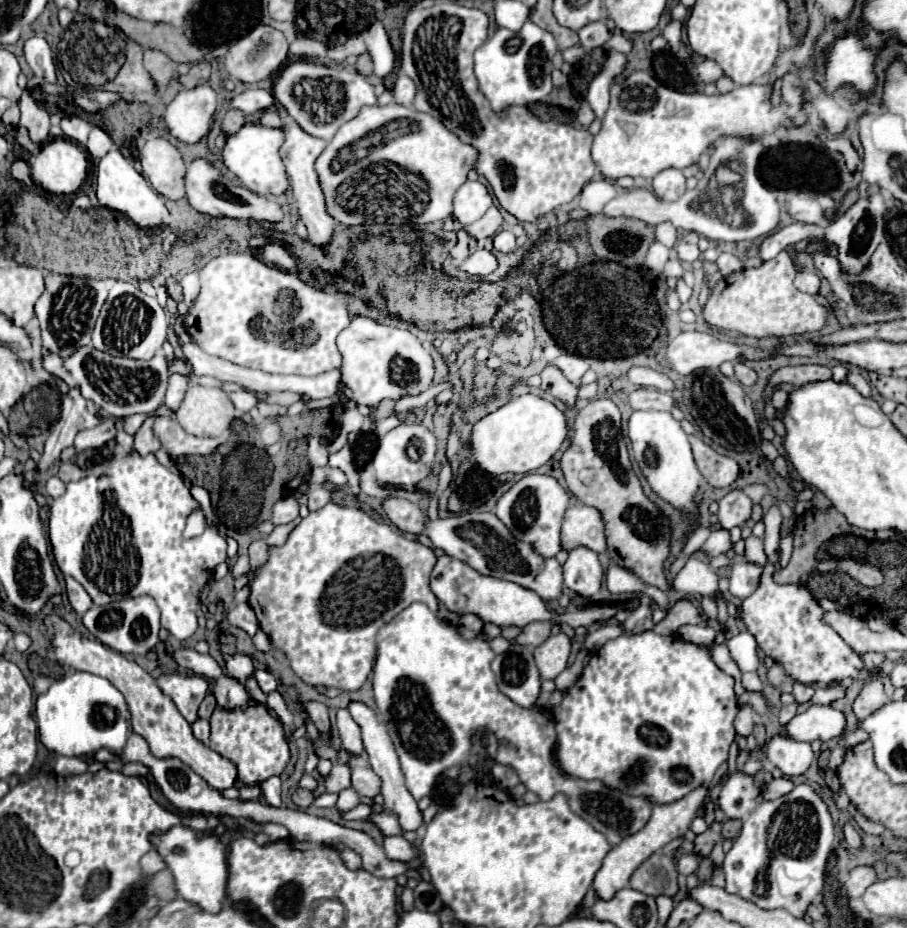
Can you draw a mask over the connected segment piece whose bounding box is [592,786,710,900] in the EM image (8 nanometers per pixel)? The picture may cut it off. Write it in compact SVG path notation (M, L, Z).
M698 786L698 788L694 788L690 794L686 794L682 800L676 800L676 802L670 802L670 804L656 804L654 810L652 810L652 816L650 816L648 824L646 824L640 832L636 832L636 834L624 838L624 840L622 840L618 846L614 846L614 848L608 852L608 856L604 858L604 864L602 864L602 868L598 870L598 874L596 874L596 878L594 878L594 884L592 884L592 886L596 888L596 896L598 896L598 898L604 898L604 900L612 898L620 888L626 888L626 886L628 886L632 872L634 872L650 854L658 852L658 850L664 848L666 844L670 844L672 840L680 838L680 836L690 828L690 824L692 824L692 820L694 820L694 814L696 814L696 810L704 804L708 792L710 792L708 786Z

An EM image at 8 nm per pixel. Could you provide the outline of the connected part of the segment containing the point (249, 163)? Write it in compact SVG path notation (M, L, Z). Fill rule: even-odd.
M244 124L238 134L226 140L226 148L222 150L224 164L230 172L236 174L240 184L262 196L280 196L288 190L288 174L278 156L280 142L284 142L284 134L280 128L266 128L262 124Z

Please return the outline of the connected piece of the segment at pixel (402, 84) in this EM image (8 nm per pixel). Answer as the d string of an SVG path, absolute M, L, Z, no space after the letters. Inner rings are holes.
M398 76L396 84L394 84L394 100L402 106L412 106L414 104L414 94L416 94L416 86L408 76Z

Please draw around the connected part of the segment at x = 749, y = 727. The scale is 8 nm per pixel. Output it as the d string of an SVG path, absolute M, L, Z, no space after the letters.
M746 704L738 710L738 716L736 716L734 726L736 726L736 734L738 736L748 738L752 734L752 730L754 730L754 714L752 714L752 710L748 710Z

